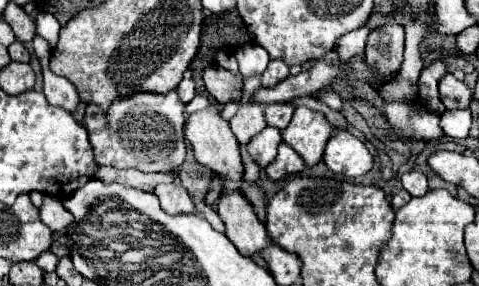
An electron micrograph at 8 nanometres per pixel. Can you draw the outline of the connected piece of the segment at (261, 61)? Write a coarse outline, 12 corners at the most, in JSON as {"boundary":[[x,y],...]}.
{"boundary":[[259,44],[235,52],[243,78],[263,72],[269,54]]}

